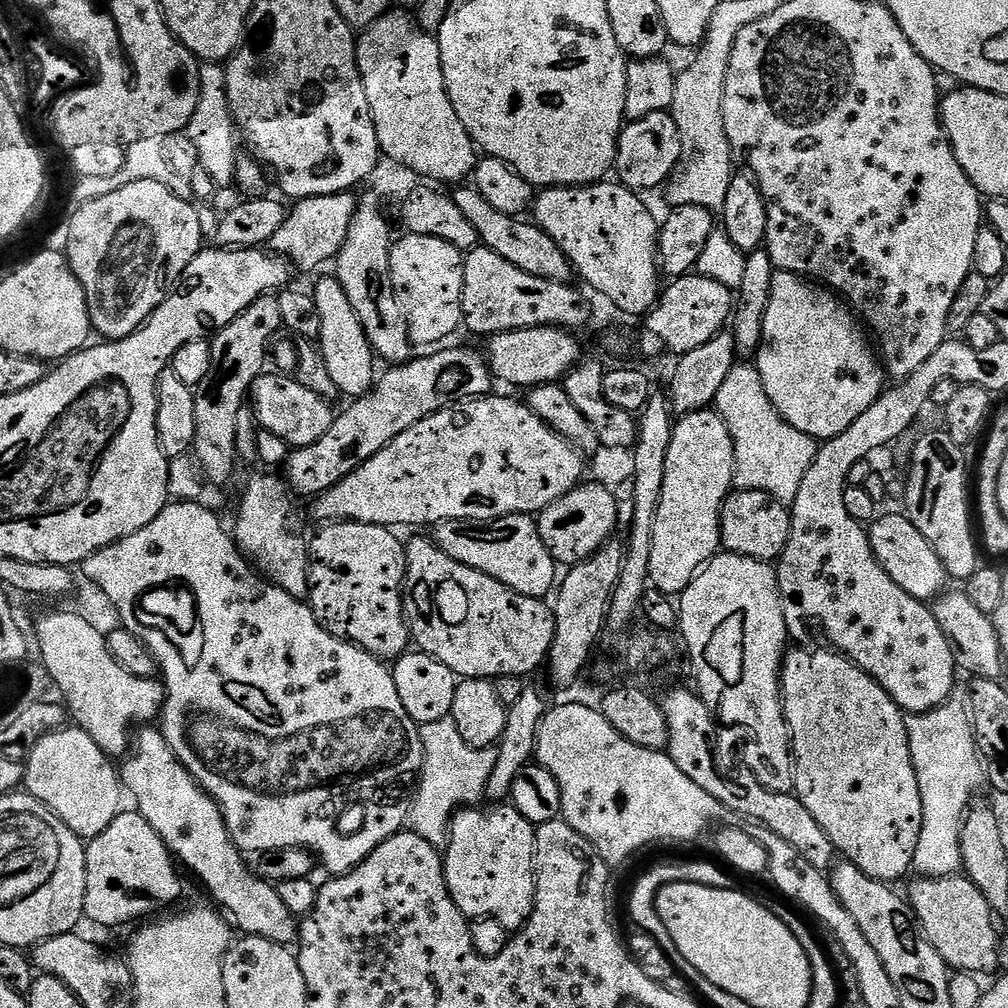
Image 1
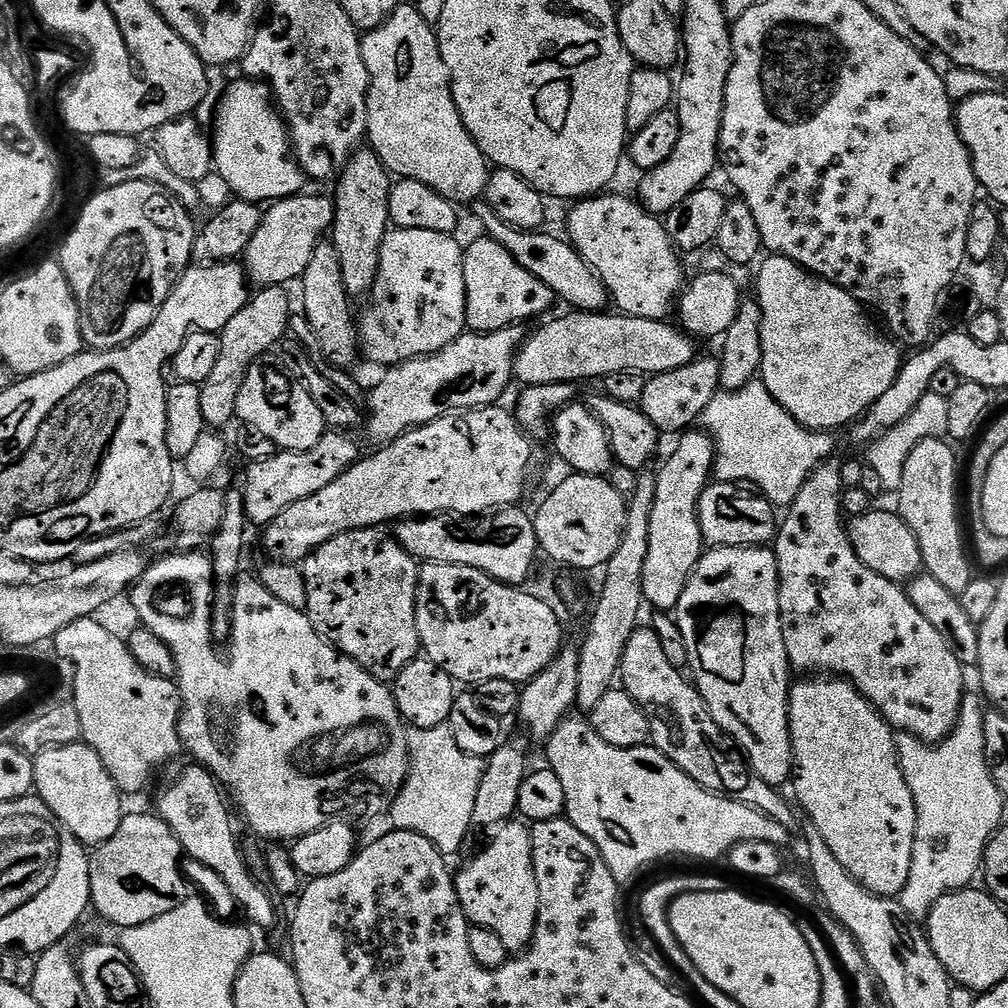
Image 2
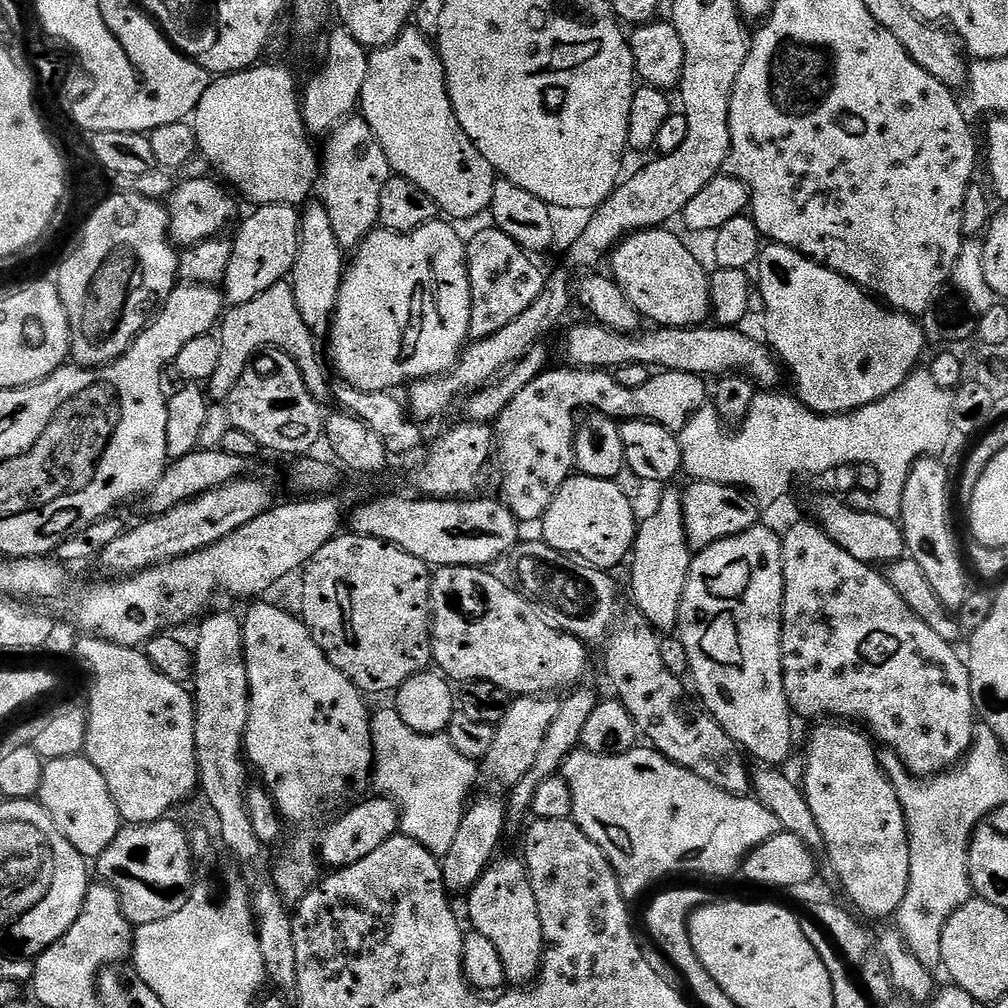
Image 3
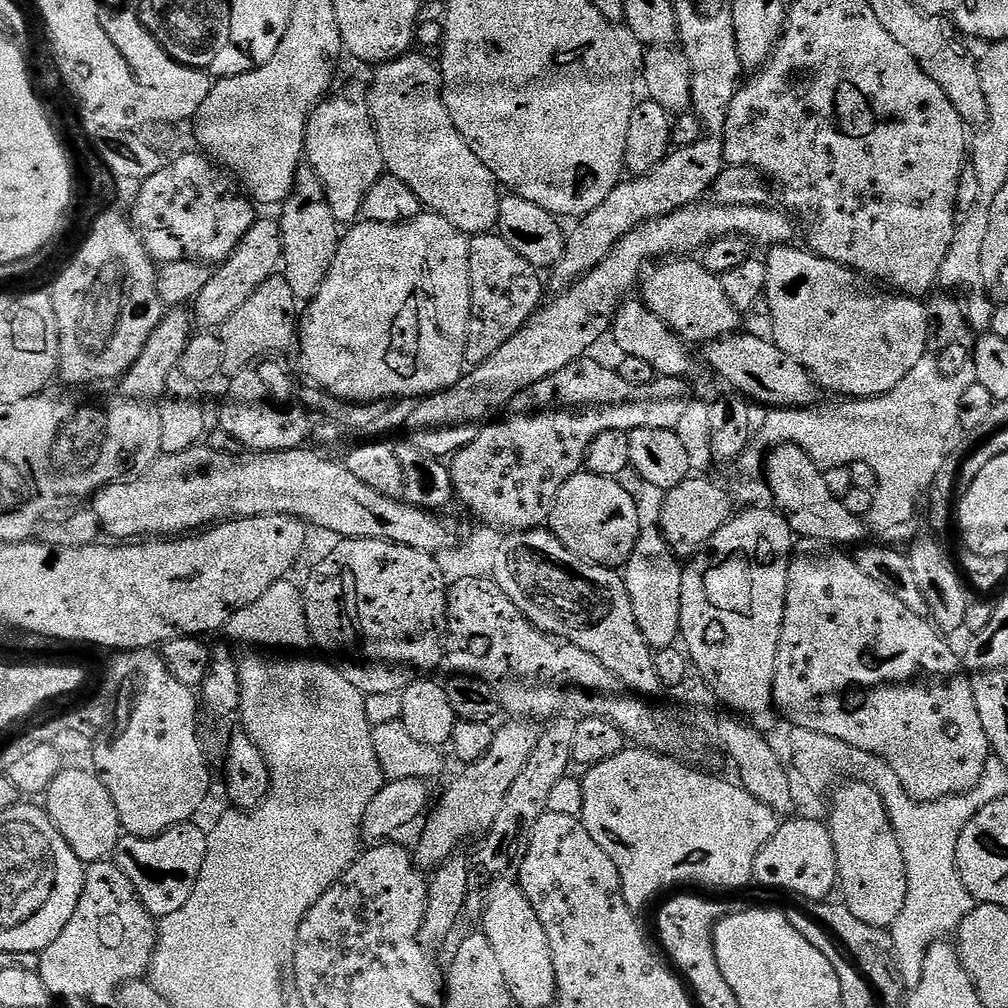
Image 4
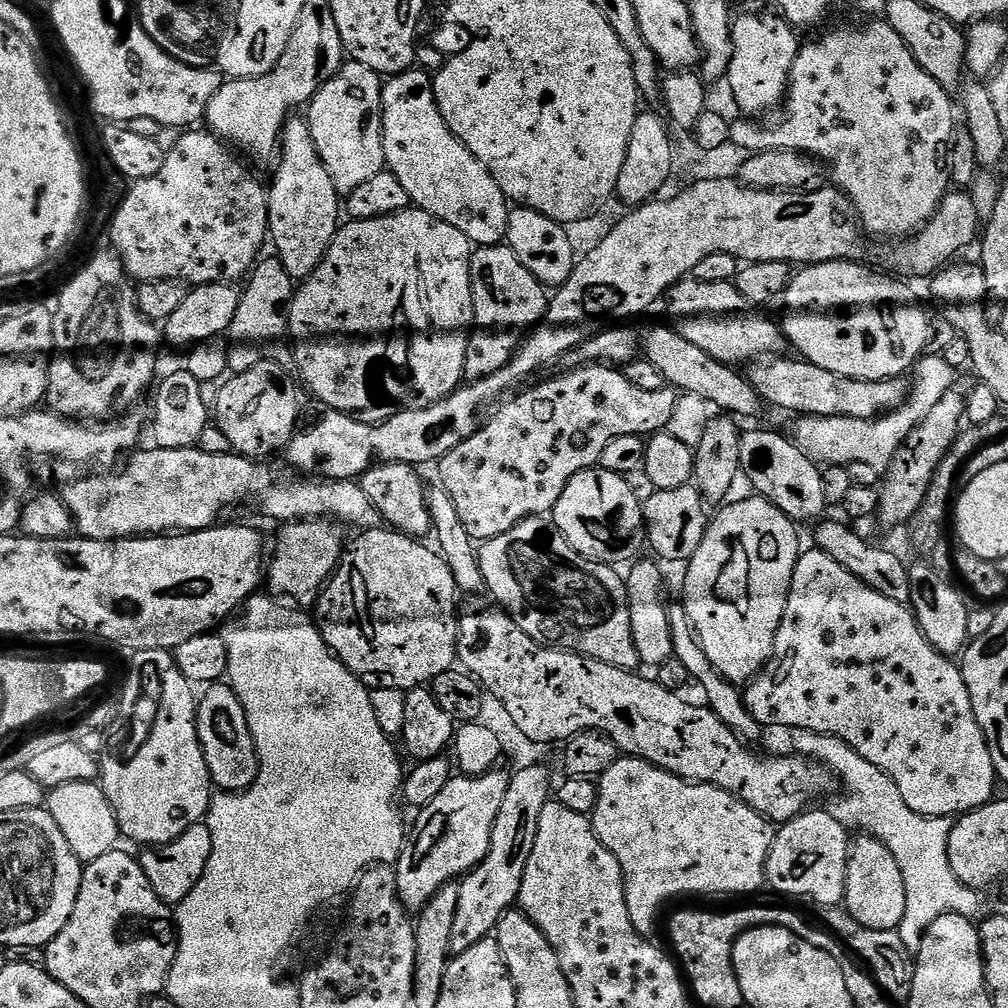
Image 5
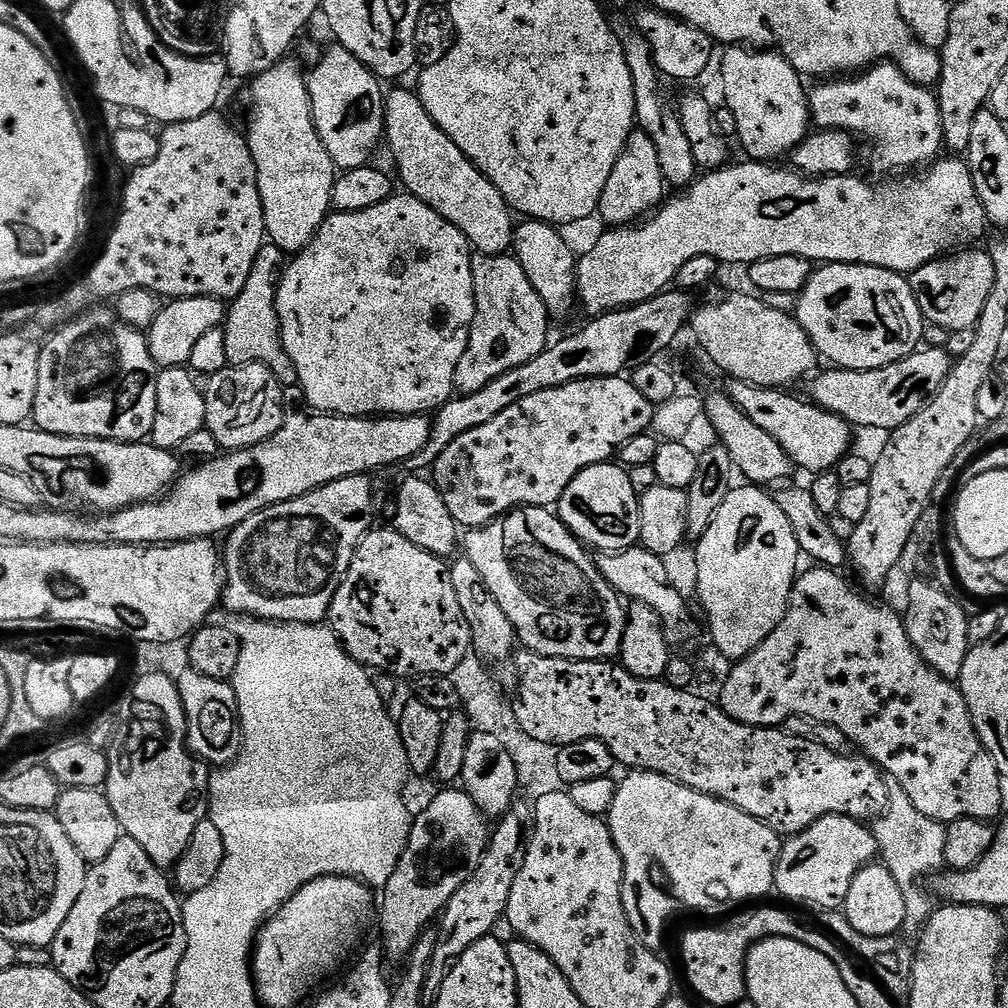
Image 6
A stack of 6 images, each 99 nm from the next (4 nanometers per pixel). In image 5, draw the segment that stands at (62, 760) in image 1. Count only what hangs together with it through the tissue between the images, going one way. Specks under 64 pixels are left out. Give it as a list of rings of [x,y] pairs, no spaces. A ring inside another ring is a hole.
[[[66,782],[66,786],[51,789],[46,796],[46,810],[54,818],[54,822],[58,822],[62,838],[70,842],[70,850],[74,850],[74,854],[82,862],[102,858],[102,854],[117,847],[116,839],[121,839],[116,815],[99,783]]]

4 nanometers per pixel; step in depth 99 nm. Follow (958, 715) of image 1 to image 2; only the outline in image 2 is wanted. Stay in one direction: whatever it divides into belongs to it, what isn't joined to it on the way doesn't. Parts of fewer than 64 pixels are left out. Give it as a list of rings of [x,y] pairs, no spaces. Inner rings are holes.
[[[965,695],[956,729],[944,740],[919,740],[905,731],[896,738],[902,778],[906,778],[910,794],[914,794],[918,814],[910,878],[900,891],[898,901],[916,922],[927,917],[938,898],[969,887],[975,881],[972,879],[981,875],[988,841],[1005,823],[1006,799],[999,792],[987,764],[983,725],[986,704],[979,695],[976,696]]]

